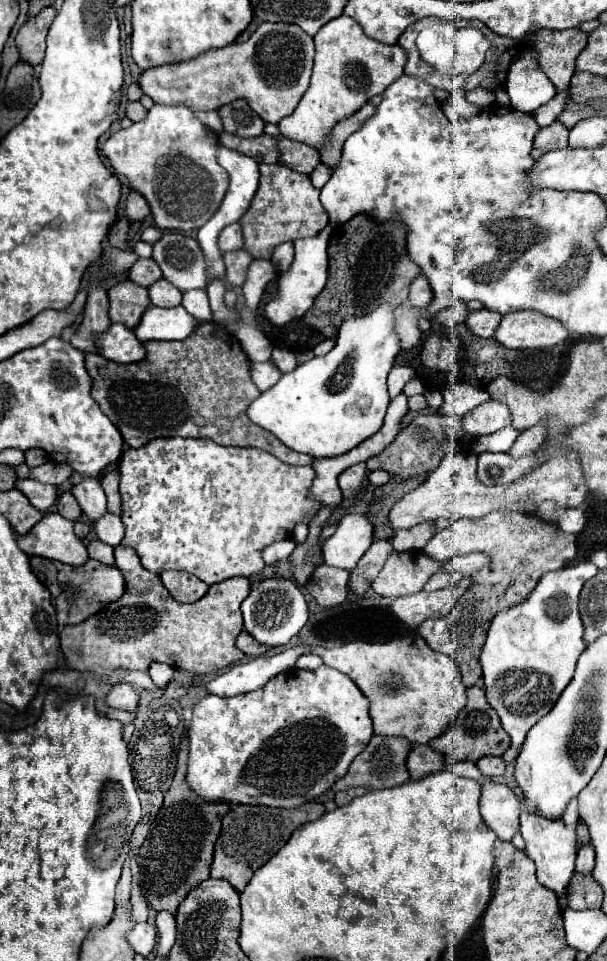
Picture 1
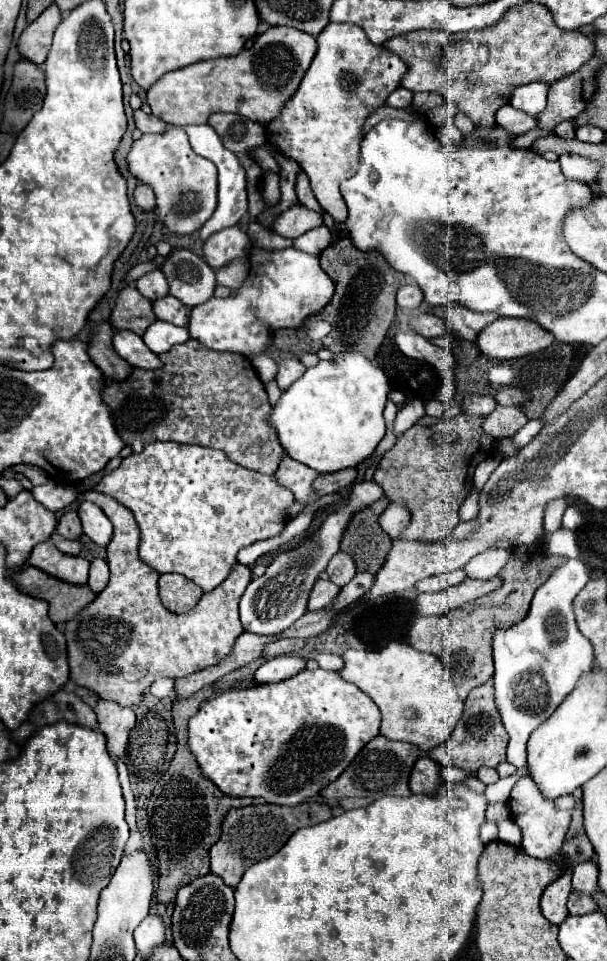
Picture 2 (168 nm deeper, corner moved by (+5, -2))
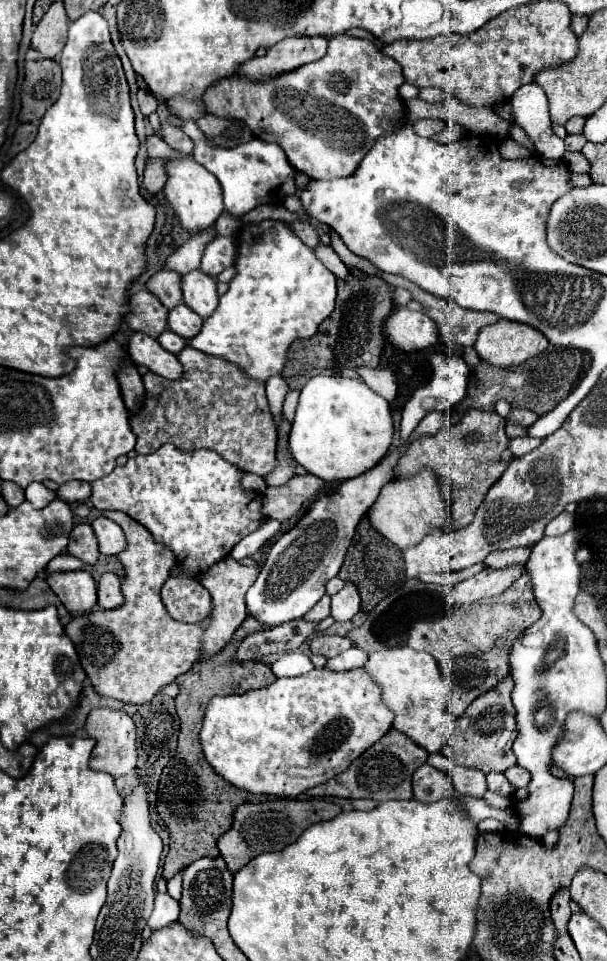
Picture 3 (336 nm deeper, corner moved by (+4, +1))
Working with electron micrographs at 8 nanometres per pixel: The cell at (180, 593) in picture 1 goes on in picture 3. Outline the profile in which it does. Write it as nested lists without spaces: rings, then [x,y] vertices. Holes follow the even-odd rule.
[[[170,576],[162,586],[162,602],[170,616],[180,622],[200,622],[210,610],[210,594],[196,578]]]

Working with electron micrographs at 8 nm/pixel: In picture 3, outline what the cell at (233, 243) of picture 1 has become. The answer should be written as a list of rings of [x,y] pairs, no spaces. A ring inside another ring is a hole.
[[[218,234],[206,244],[206,250],[202,254],[200,270],[216,278],[224,268],[234,264],[234,258],[236,258],[236,240],[234,240],[234,236],[220,236]]]

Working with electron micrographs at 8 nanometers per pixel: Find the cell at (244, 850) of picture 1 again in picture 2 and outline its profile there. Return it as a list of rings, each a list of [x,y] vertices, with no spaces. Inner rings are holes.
[[[265,803],[265,805],[229,809],[221,825],[223,833],[219,841],[211,847],[211,873],[219,875],[229,887],[235,887],[241,881],[243,873],[253,863],[275,855],[297,829],[317,825],[331,817],[333,817],[331,809],[325,803],[301,803],[295,807],[281,807],[281,805]]]

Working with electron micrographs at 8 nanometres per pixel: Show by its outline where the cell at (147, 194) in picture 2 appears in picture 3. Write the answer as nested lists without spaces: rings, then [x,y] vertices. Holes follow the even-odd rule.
[[[152,160],[146,164],[146,170],[144,170],[144,188],[150,192],[150,194],[156,194],[164,188],[164,182],[166,182],[166,172],[164,172],[164,162],[162,160]]]

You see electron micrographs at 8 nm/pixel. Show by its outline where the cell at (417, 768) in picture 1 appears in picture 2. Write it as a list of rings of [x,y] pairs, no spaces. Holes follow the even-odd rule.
[[[421,757],[413,771],[411,771],[411,779],[409,779],[409,787],[413,793],[423,793],[423,795],[431,795],[437,791],[437,787],[443,783],[441,779],[441,767],[429,759],[429,757]]]

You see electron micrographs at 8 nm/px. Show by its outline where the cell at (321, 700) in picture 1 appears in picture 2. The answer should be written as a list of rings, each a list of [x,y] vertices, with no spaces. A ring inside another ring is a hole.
[[[305,669],[281,683],[255,685],[243,691],[231,689],[205,701],[189,721],[189,747],[205,777],[225,795],[261,797],[267,803],[293,807],[333,783],[355,755],[379,735],[379,723],[379,707],[357,685],[333,671]]]

